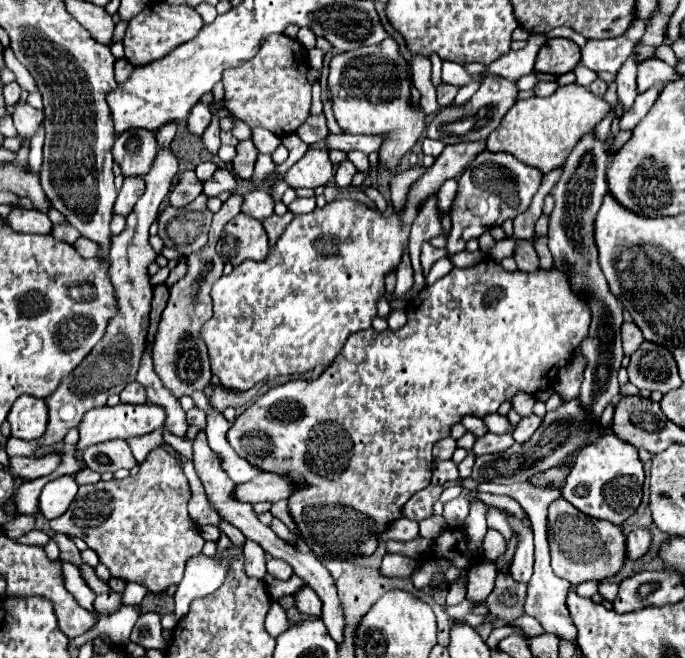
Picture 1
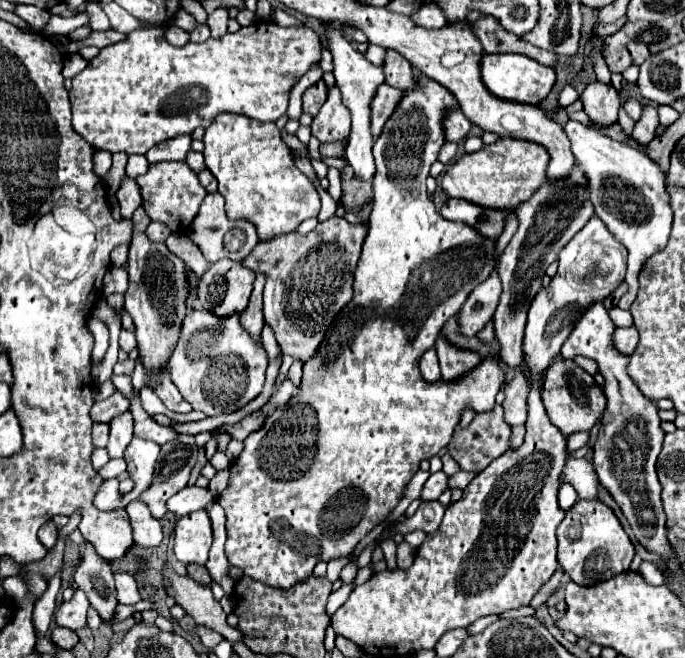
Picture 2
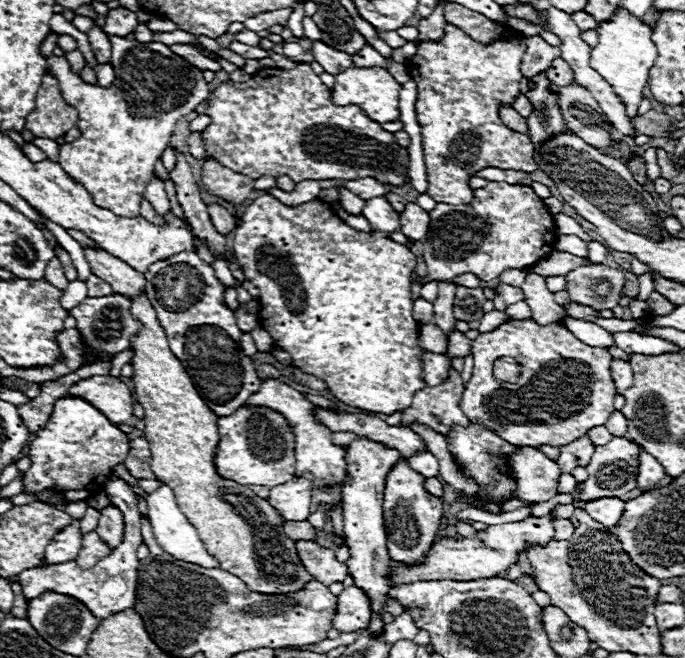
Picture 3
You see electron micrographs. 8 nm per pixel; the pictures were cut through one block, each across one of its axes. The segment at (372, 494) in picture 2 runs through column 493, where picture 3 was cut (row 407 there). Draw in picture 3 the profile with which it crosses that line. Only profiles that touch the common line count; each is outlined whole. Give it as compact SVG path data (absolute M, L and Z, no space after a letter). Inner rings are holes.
M264 194L244 210L242 224L236 228L236 238L234 238L232 250L234 250L234 258L240 266L240 270L244 272L246 280L250 280L260 290L258 292L258 296L260 296L258 318L260 318L260 326L274 338L274 346L286 350L292 356L294 366L304 368L304 372L308 372L312 376L324 378L324 382L328 382L328 386L330 386L330 392L338 400L346 402L348 406L362 408L368 412L394 414L394 412L406 410L410 406L414 394L426 386L424 378L422 378L422 374L424 374L424 370L422 370L424 348L418 344L418 330L420 328L412 316L412 292L410 292L410 274L416 268L416 258L406 246L402 246L390 238L378 236L378 234L366 234L366 232L354 230L342 218L336 216L336 212L330 204L326 204L322 200L312 200L312 202L306 202L300 206L286 206L280 200L276 200L274 196ZM240 406L234 414L220 418L220 454L216 470L228 480L244 486L278 486L294 478L294 434L288 420L268 406Z

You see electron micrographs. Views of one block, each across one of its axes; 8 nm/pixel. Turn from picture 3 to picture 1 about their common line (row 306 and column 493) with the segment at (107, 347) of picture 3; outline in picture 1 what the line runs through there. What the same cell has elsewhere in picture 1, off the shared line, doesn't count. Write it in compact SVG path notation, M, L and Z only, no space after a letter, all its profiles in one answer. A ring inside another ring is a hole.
M486 74L484 80L482 80L482 88L478 88L478 92L462 106L448 106L448 108L442 108L434 118L432 122L426 124L426 136L428 138L434 138L434 140L442 140L444 144L458 144L458 142L478 142L478 140L486 140L488 134L498 128L500 120L506 116L506 112L516 104L518 100L518 86L516 82L510 82L506 78L500 78L500 76L492 76L492 74ZM460 120L466 120L470 122L470 128L460 134L460 136L448 136L448 124L452 122L460 122Z

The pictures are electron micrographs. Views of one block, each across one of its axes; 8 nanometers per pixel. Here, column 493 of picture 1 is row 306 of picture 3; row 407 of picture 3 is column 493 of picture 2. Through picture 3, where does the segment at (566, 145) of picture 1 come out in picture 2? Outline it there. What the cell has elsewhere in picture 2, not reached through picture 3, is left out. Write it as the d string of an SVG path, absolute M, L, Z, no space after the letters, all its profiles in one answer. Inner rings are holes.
M500 137L494 144L488 144L474 154L464 154L460 160L456 160L446 170L442 188L452 198L464 198L486 208L516 208L516 204L520 204L522 200L528 200L546 182L548 162L550 162L550 156L543 146L525 140Z

